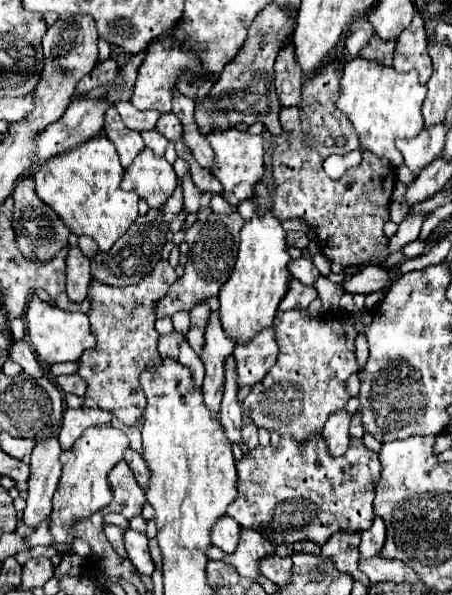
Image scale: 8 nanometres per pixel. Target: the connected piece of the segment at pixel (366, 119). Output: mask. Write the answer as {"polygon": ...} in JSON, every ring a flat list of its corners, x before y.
{"polygon":[[353,58,343,68,341,96,337,100,337,110,347,114,357,130,363,150,373,152,379,158,387,158,393,168,403,164,401,152,395,148,399,138,415,138,423,130,421,104,427,96,427,88,419,84,415,72,399,74,383,64,371,64,371,60]]}

